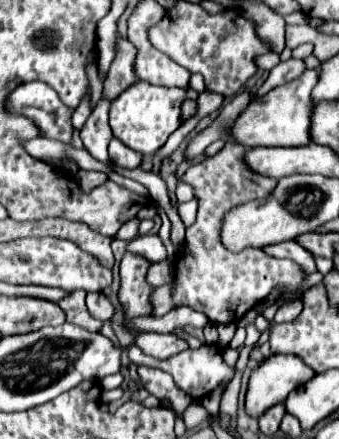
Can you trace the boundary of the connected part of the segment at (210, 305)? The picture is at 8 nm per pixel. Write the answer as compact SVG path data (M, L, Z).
M225 144L221 152L191 166L181 178L193 186L195 198L199 200L199 212L193 226L189 226L185 232L185 250L189 254L179 256L175 282L159 286L151 294L155 316L167 314L173 306L189 306L197 312L203 312L213 324L237 322L243 308L251 310L257 302L265 300L273 288L281 286L283 294L297 292L305 280L307 274L301 272L293 260L271 258L261 248L247 248L239 254L233 254L219 240L221 220L229 208L253 198L265 198L277 186L277 180L249 172L249 166L245 164L245 152L247 150L241 148L241 144Z

